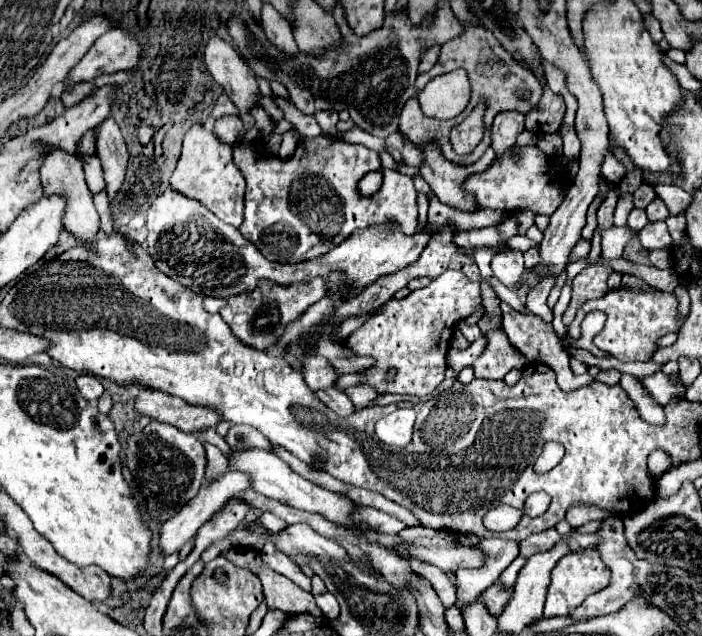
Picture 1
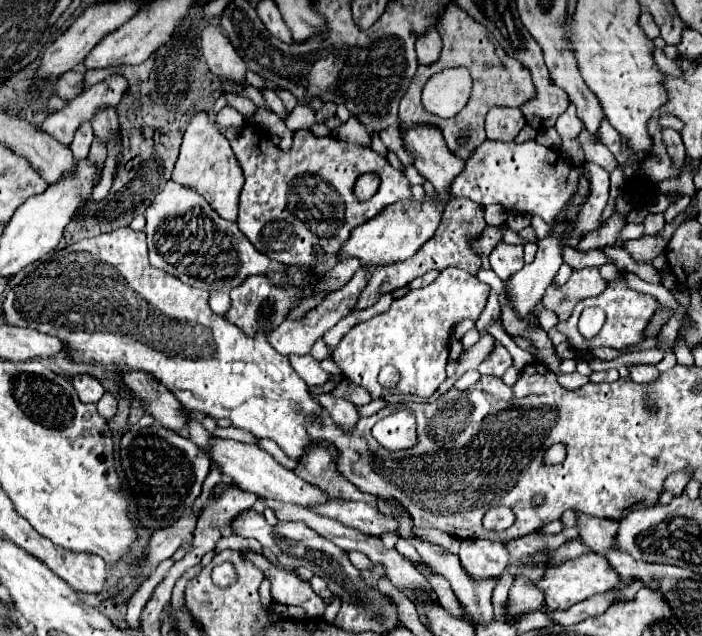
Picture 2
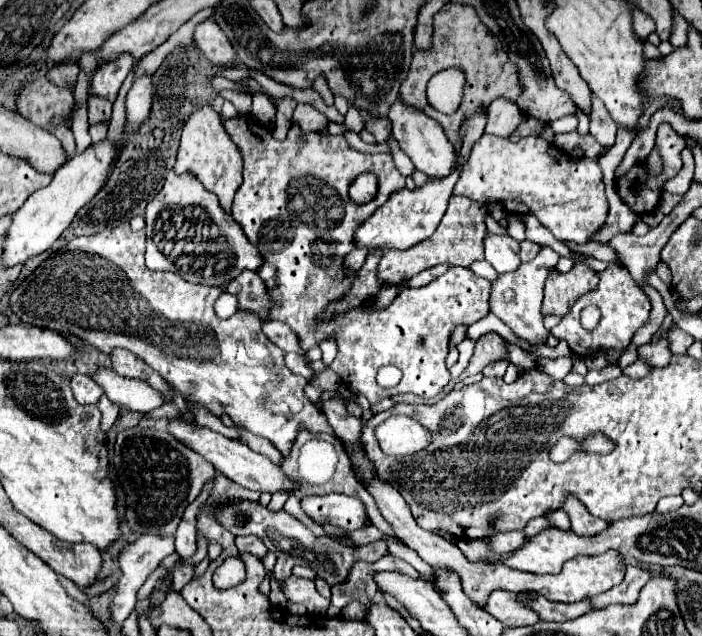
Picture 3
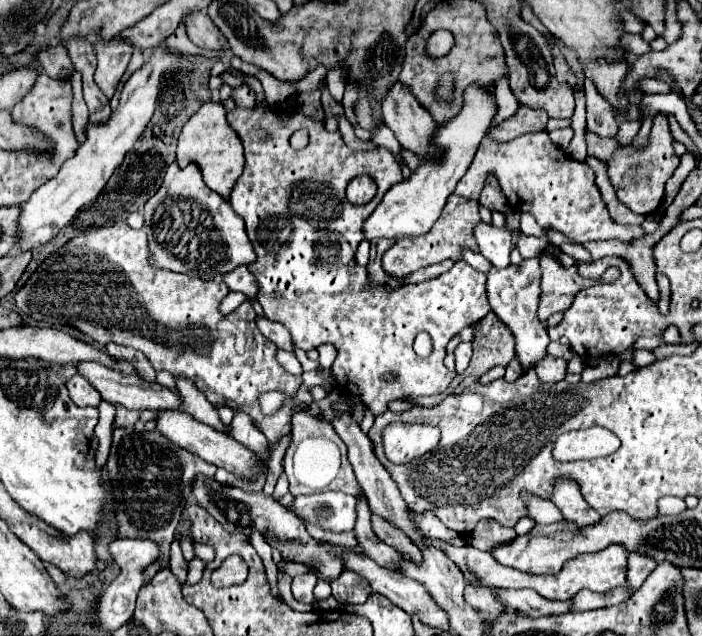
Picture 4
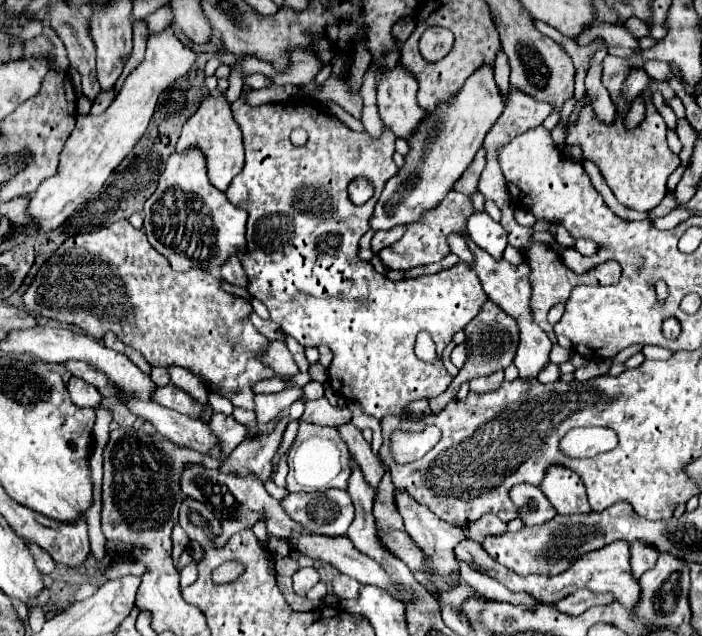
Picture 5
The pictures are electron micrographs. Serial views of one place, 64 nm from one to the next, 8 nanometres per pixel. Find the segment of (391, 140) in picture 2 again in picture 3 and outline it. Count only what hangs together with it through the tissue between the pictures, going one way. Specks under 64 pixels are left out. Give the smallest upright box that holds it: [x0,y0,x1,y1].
[366,117,392,143]

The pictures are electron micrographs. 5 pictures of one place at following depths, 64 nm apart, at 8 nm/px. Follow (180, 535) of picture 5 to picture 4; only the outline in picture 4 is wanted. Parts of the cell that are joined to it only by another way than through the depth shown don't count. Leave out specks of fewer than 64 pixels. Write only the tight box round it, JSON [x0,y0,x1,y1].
[170,534,188,584]

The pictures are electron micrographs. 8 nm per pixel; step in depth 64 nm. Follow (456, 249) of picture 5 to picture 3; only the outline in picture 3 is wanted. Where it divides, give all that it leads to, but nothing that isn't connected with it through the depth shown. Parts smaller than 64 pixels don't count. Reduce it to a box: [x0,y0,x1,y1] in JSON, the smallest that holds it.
[470,260,496,280]

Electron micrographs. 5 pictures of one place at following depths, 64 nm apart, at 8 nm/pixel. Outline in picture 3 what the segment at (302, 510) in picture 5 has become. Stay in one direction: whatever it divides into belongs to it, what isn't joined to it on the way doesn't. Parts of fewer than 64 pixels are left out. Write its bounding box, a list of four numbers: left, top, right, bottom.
[300,494,366,532]

